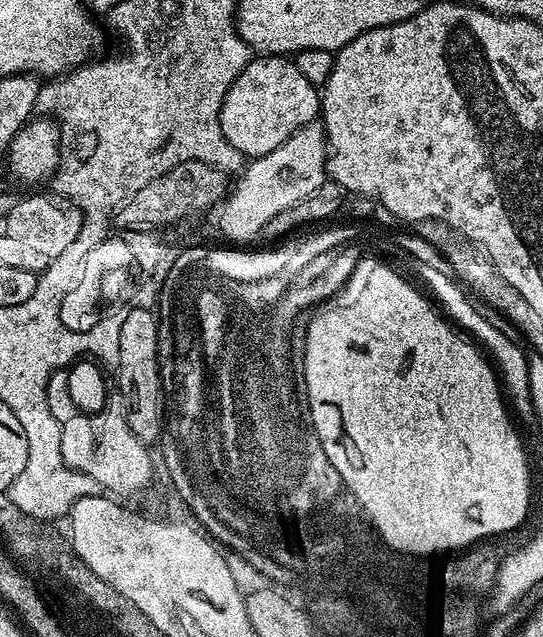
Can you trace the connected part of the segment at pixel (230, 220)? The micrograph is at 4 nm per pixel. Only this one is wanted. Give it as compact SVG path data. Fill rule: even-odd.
M322 124L303 125L277 151L248 162L236 178L236 185L234 182L228 194L210 210L209 218L225 238L222 240L235 245L252 244L249 242L260 238L265 224L274 215L303 202L327 180L327 138ZM302 177L303 181L299 181Z

